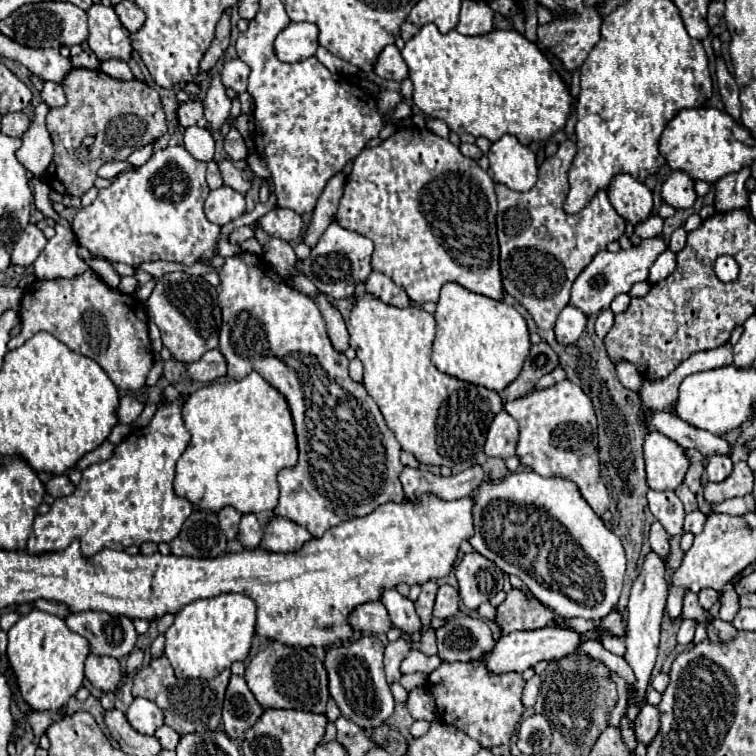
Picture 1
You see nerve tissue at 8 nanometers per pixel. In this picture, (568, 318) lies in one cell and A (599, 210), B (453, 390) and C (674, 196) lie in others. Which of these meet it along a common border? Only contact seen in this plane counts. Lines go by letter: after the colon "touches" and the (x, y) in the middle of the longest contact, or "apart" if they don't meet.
A: touches (558, 315)
B: apart
C: apart

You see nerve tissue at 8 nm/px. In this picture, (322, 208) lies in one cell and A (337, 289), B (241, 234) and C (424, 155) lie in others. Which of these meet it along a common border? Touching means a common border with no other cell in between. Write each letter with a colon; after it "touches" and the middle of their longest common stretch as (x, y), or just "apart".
A: touches (322, 233)
B: apart
C: touches (340, 197)

